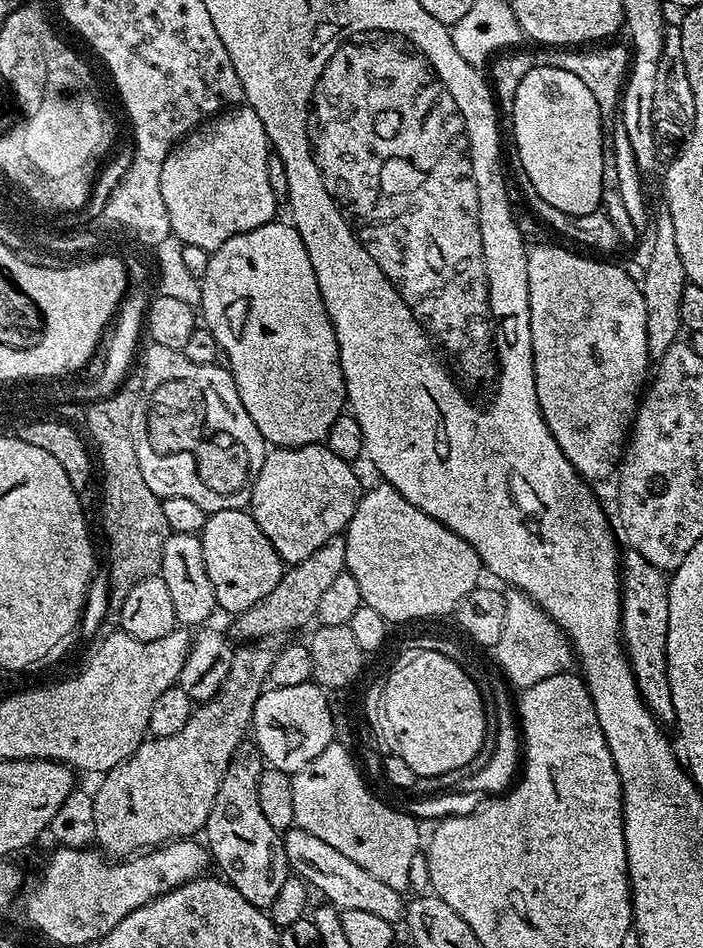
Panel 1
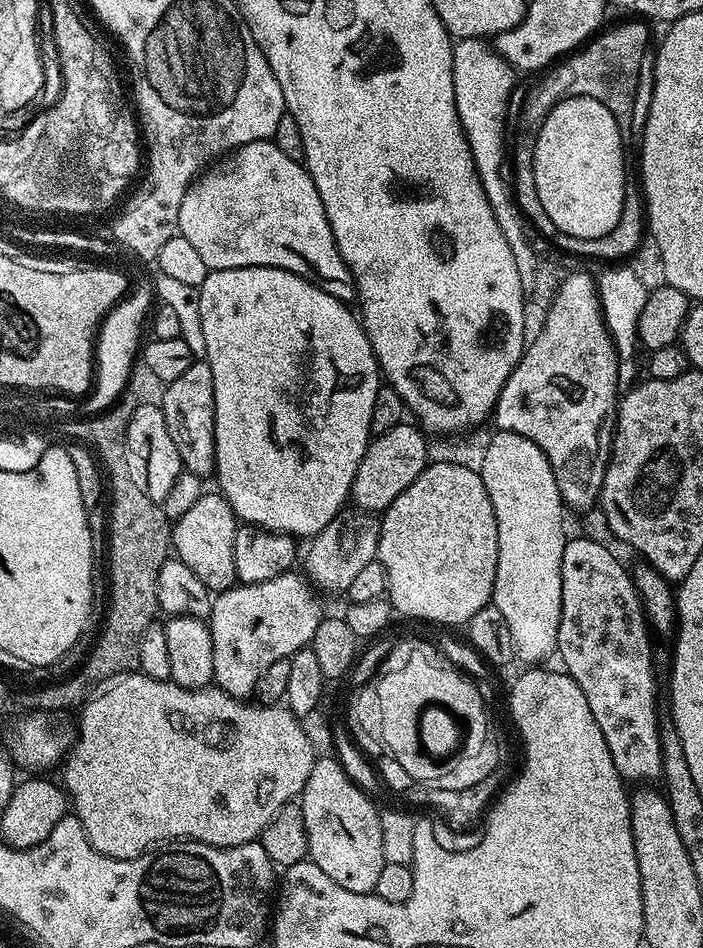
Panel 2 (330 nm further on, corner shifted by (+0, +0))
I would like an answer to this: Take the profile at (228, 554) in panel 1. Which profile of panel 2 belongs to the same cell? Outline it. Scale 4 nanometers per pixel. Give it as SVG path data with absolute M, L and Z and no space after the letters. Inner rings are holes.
M216 490L205 491L204 496L198 498L198 502L194 502L194 506L190 506L190 510L186 510L186 514L182 514L182 518L173 523L171 551L177 560L185 563L194 572L195 577L202 580L212 594L225 592L237 583L234 570L234 538L237 527L238 521L230 502Z

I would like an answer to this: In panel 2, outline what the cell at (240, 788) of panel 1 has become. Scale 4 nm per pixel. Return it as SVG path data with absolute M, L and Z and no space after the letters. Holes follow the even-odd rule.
M299 571L283 572L278 578L266 578L266 582L253 584L237 583L225 592L211 597L211 608L206 617L210 638L214 646L215 687L237 698L248 698L255 693L258 678L274 662L289 659L295 652L311 645L318 626L326 618L326 611L320 605L317 589Z

